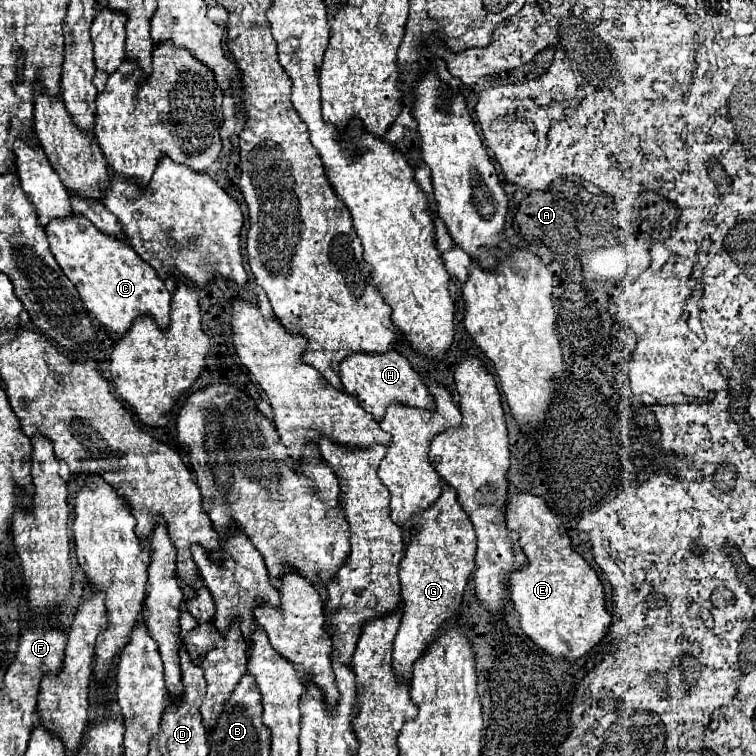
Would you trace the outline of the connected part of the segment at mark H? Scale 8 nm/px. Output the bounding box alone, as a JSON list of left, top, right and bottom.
[339,348,433,422]

